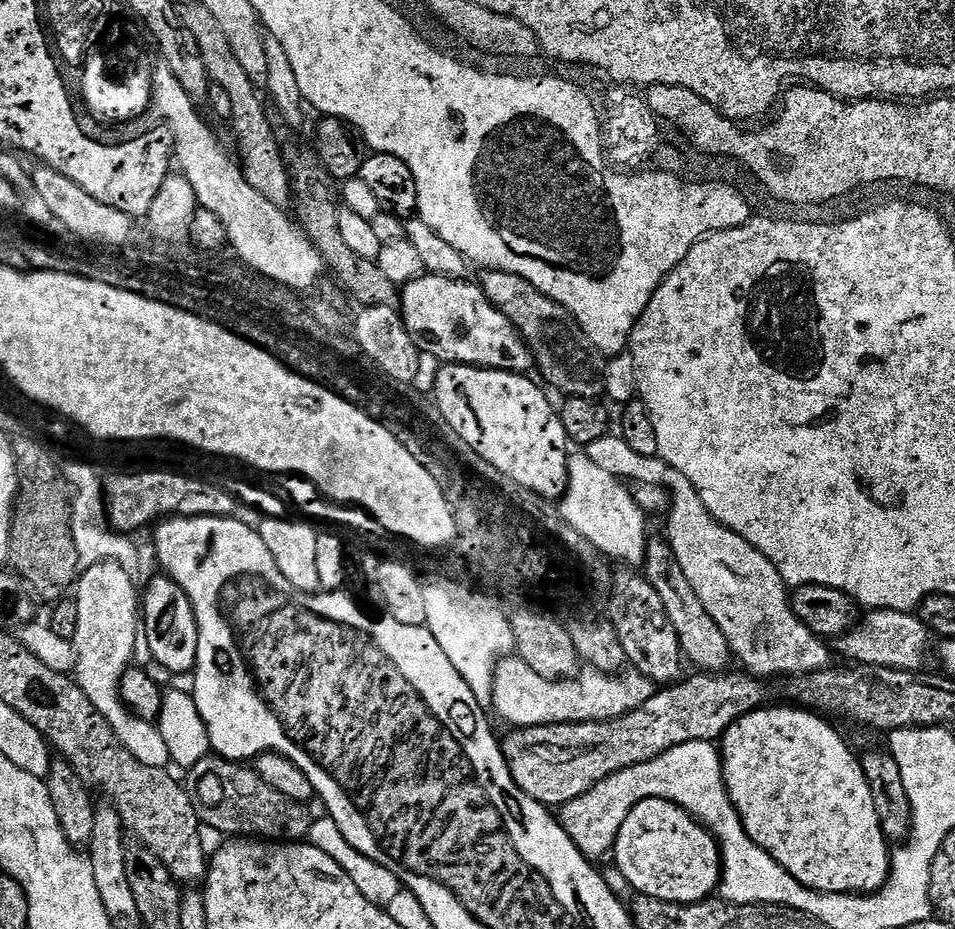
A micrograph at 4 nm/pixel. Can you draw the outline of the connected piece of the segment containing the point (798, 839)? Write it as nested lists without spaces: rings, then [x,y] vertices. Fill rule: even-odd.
[[[765,706],[757,708],[754,712],[748,712],[742,718],[735,720],[724,731],[722,737],[722,759],[724,762],[724,781],[728,787],[730,798],[740,815],[742,826],[746,834],[774,862],[778,862],[794,877],[803,888],[812,888],[816,892],[847,892],[849,894],[871,894],[880,891],[888,880],[888,870],[892,866],[890,855],[890,841],[884,836],[878,814],[874,810],[874,794],[870,794],[870,786],[866,782],[866,774],[862,770],[857,753],[848,749],[848,744],[831,728],[829,721],[823,715],[812,710],[805,710],[800,706],[794,708],[771,708]]]

